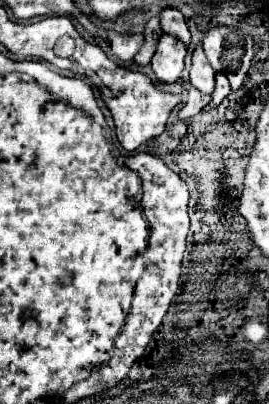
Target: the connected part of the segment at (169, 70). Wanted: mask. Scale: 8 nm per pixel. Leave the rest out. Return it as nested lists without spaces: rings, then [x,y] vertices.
[[[162,34],[158,48],[152,56],[152,72],[160,82],[176,82],[184,70],[184,56],[186,56],[186,46],[168,34]]]

